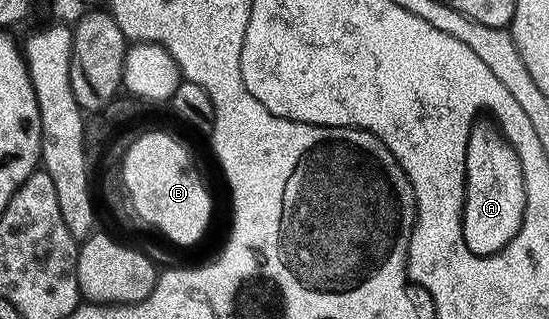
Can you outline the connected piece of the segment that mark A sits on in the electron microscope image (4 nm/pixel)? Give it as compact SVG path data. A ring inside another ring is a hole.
M473 124L466 147L465 203L461 217L465 244L471 251L488 253L496 245L504 245L520 221L520 205L524 205L524 193L520 193L520 169L516 169L516 155L508 140L500 134L495 124Z

